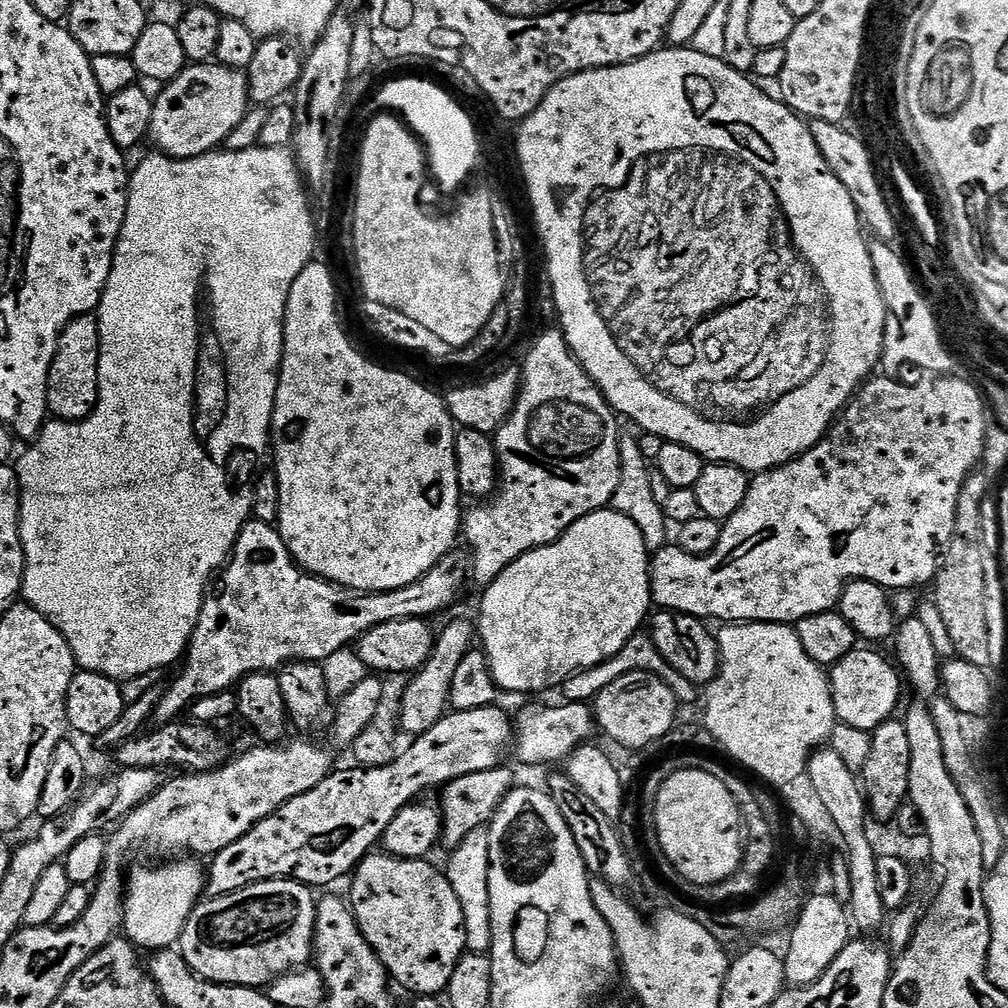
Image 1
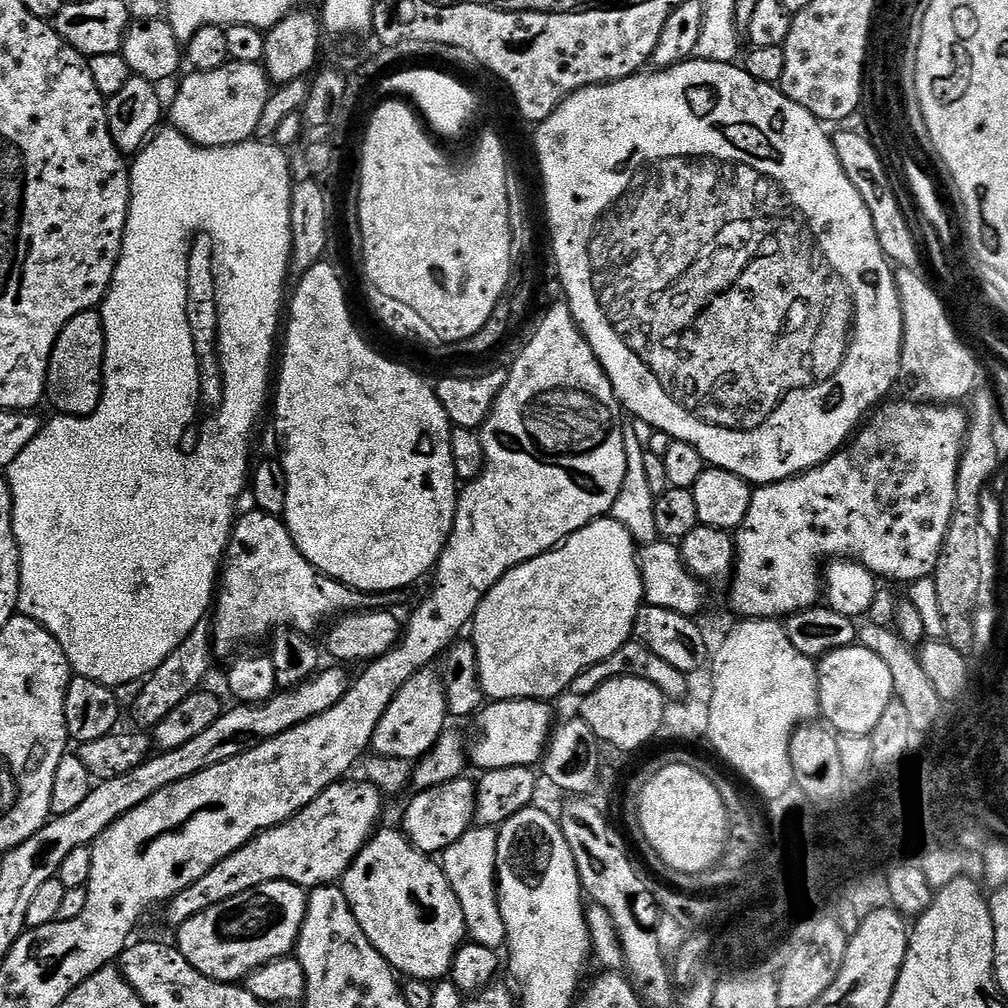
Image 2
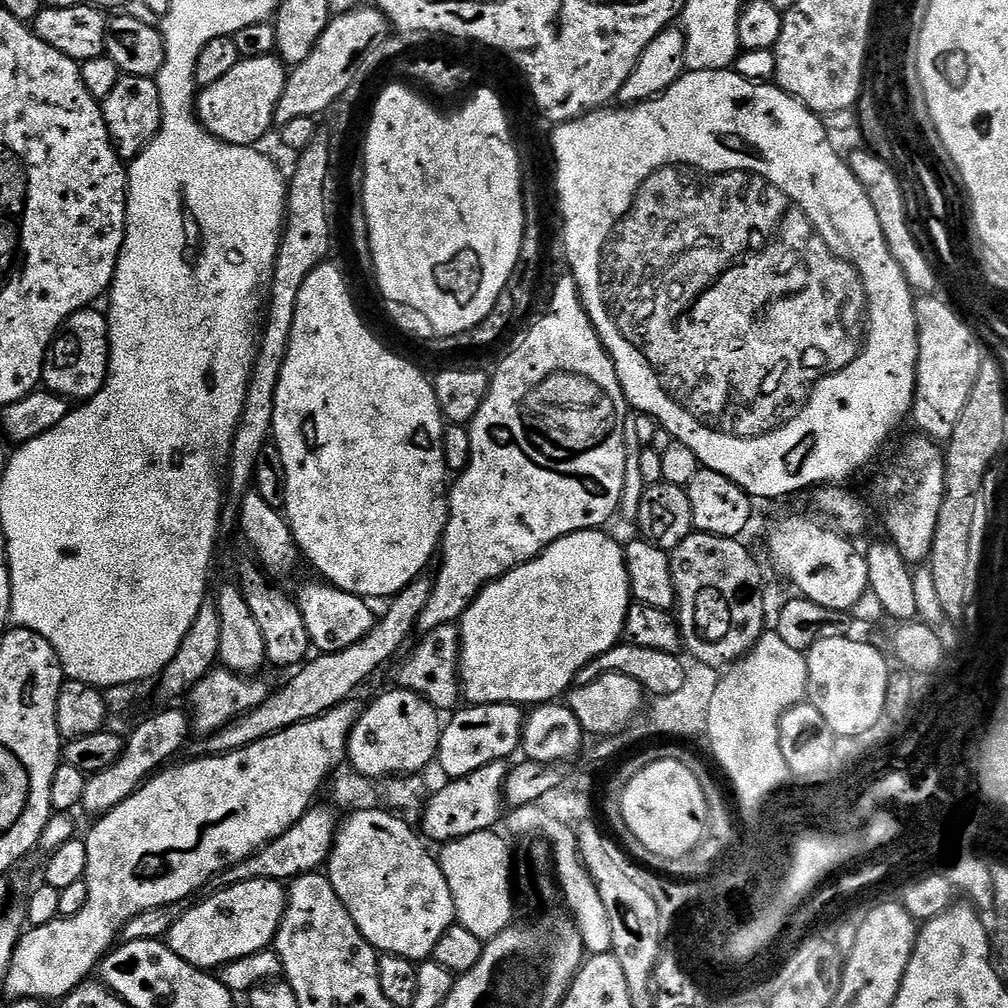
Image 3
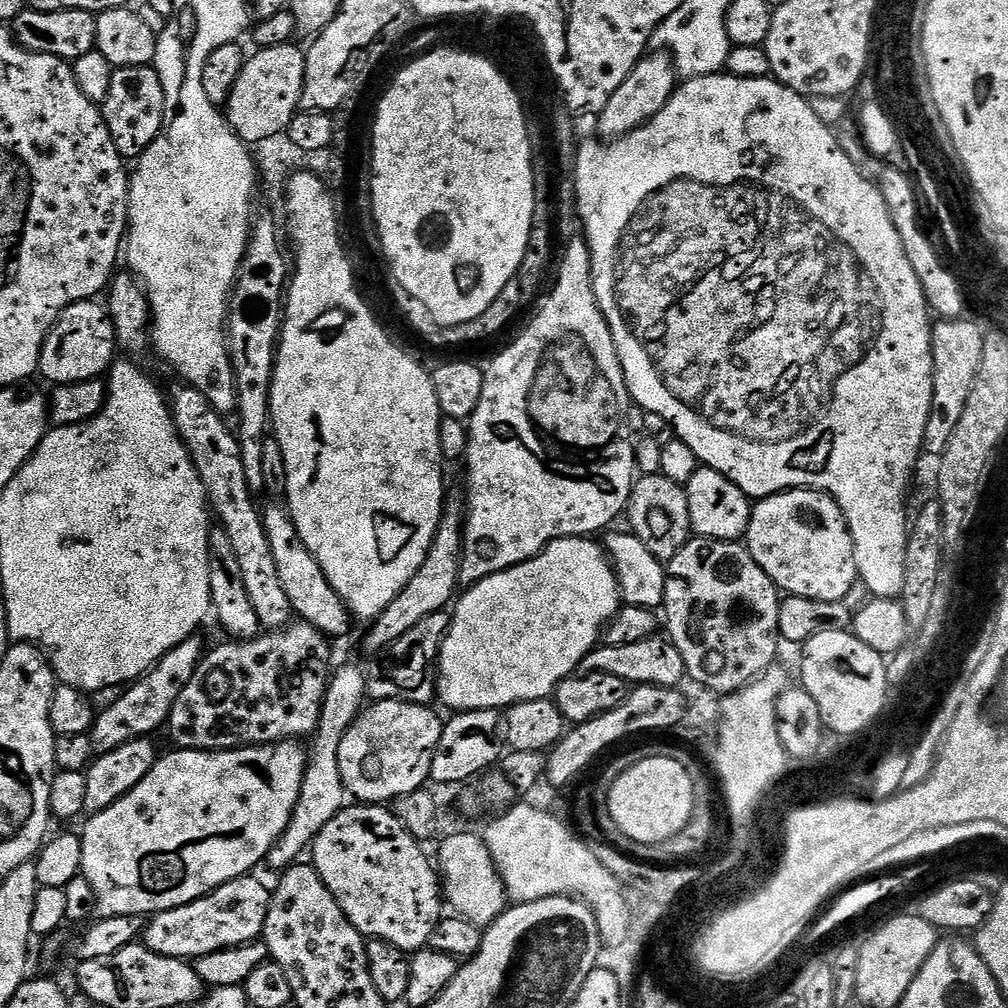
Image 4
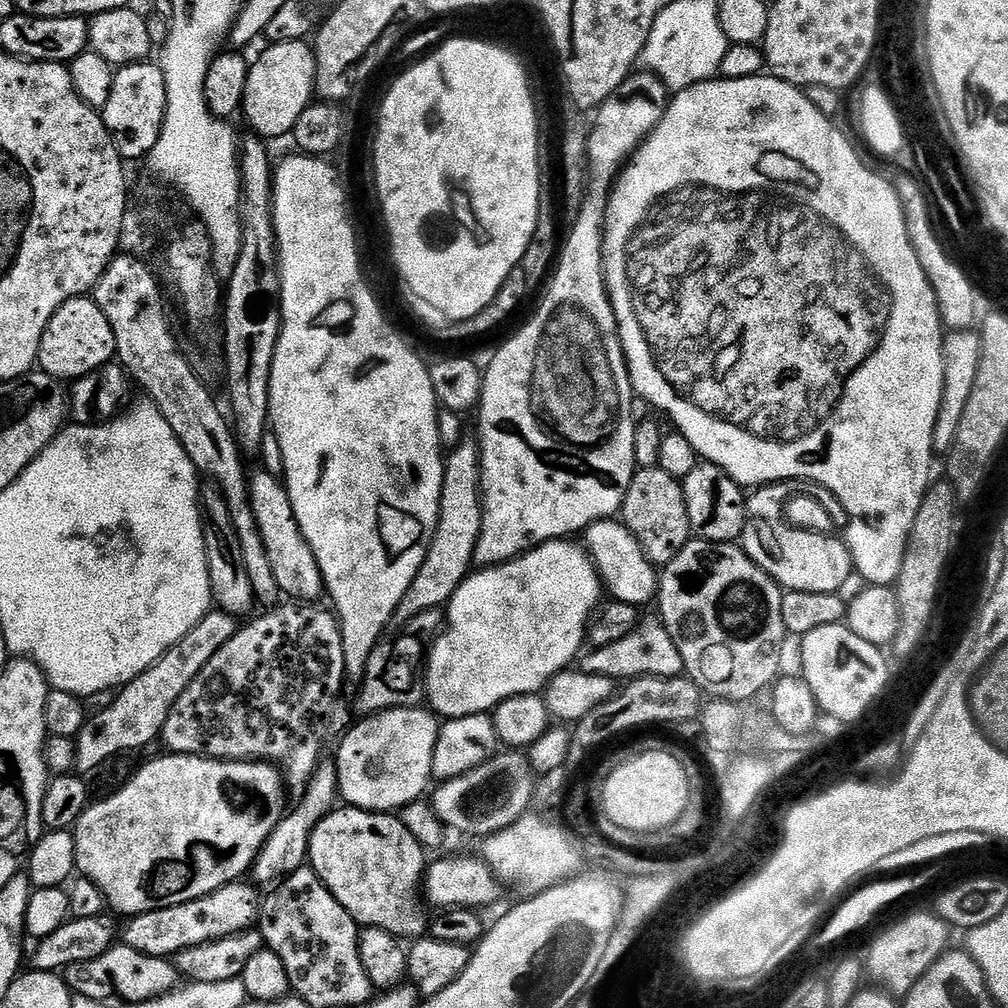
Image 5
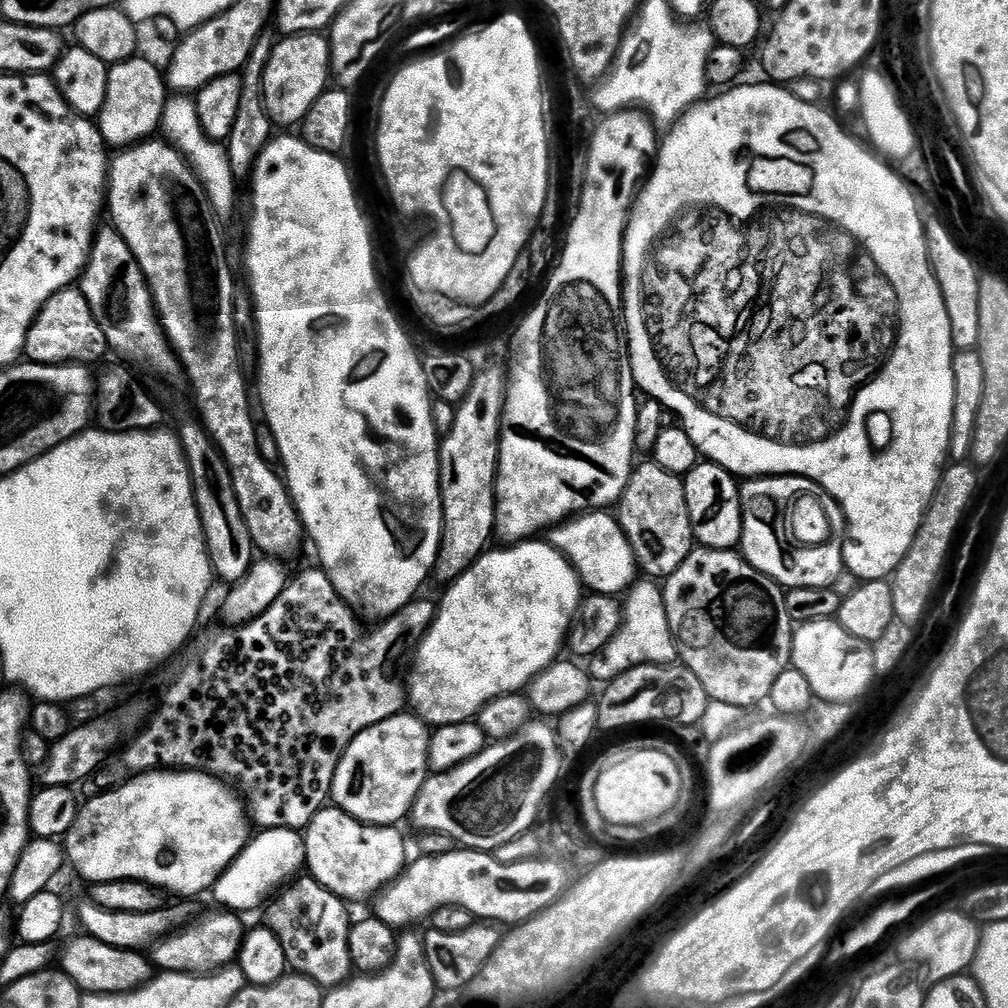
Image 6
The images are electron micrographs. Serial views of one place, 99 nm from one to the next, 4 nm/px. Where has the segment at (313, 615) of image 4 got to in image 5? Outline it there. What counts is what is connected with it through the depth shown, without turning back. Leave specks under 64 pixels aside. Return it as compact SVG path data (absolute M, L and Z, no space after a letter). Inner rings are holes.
M268 472L251 473L248 501L258 522L258 534L262 538L262 546L266 546L266 558L270 558L270 570L274 570L281 593L296 602L314 602L320 598L324 588L320 567L294 518L294 506L290 506L287 487L277 477L276 480Z

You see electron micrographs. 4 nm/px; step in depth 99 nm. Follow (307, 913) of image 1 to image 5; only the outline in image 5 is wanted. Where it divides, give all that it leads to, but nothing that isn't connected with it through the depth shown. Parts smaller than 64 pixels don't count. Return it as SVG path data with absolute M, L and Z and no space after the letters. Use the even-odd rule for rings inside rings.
M237 882L235 884L227 884L218 890L214 890L210 894L206 894L197 900L190 902L182 902L178 906L170 906L162 910L153 910L141 916L131 917L127 921L128 924L122 928L122 940L127 947L138 950L147 956L162 956L165 958L175 957L176 953L186 950L190 946L198 946L202 942L210 942L218 938L226 938L230 934L236 934L242 930L253 927L257 923L260 915L260 906L262 903L261 893L256 893L257 889L251 883Z

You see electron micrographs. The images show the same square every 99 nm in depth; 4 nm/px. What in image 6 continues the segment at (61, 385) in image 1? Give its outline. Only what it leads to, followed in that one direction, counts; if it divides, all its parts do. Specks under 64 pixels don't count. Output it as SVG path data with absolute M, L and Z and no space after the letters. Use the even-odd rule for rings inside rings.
M79 287L64 288L36 316L24 343L23 355L33 364L83 364L92 366L95 360L109 355L108 339L94 318L84 293Z

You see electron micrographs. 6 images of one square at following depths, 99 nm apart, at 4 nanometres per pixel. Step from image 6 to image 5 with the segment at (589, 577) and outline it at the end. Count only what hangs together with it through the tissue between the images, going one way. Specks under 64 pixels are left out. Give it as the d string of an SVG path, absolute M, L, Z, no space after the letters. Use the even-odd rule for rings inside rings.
M619 519L599 520L582 533L583 547L600 575L607 595L613 600L643 606L657 599L658 568L651 564L631 530ZM609 592L609 593L608 593Z

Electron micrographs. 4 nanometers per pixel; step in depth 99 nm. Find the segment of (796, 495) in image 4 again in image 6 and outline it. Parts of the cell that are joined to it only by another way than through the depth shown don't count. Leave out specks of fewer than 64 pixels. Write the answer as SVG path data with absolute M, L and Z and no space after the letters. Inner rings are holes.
M805 476L748 478L740 484L742 534L739 547L742 549L742 555L759 572L766 574L785 589L802 586L830 588L837 583L835 580L846 572L843 547L817 549L809 553L794 541L786 546L784 532L780 532L780 504L784 504L786 493L808 489L812 489L812 480Z

